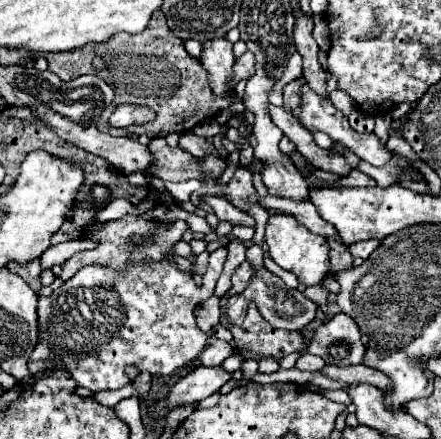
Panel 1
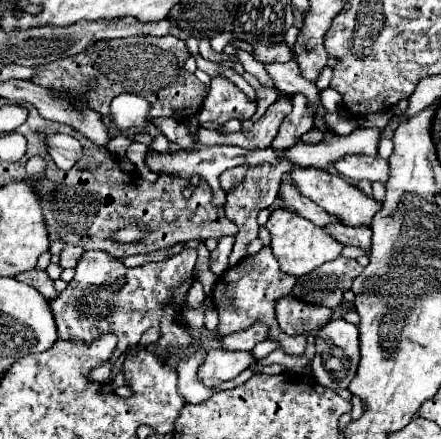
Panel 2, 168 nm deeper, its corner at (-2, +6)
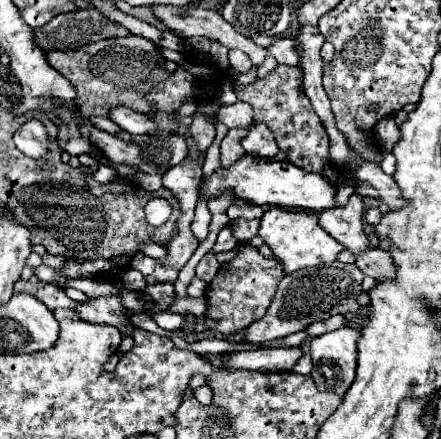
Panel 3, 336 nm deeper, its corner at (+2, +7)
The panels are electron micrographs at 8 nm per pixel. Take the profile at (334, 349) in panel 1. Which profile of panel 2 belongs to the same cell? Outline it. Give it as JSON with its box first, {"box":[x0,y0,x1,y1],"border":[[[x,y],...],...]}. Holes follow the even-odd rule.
{"box":[312,319,360,389],"border":[[[332,319],[324,329],[316,335],[316,355],[312,361],[312,375],[316,381],[328,389],[348,389],[352,377],[356,375],[360,359],[358,349],[358,327],[344,321],[344,319]]]}

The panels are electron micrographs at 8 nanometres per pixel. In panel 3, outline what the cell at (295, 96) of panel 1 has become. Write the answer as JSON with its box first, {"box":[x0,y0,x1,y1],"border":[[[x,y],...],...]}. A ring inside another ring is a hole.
{"box":[242,124,278,158],"border":[[[254,124],[254,128],[250,128],[246,138],[242,140],[242,148],[248,154],[256,154],[260,158],[274,158],[278,154],[276,140],[272,132],[268,132],[266,124]]]}

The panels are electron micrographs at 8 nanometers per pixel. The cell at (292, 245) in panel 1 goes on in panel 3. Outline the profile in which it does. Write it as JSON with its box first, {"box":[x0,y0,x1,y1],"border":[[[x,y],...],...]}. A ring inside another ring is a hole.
{"box":[258,208,344,274],"border":[[[270,208],[264,212],[264,216],[260,220],[258,234],[272,248],[274,256],[282,262],[282,266],[288,274],[296,272],[300,268],[308,268],[308,266],[330,264],[344,250],[344,246],[338,240],[332,240],[332,236],[328,236],[318,226],[316,214],[310,214],[310,212],[288,212],[288,210],[280,210],[280,208]]]}

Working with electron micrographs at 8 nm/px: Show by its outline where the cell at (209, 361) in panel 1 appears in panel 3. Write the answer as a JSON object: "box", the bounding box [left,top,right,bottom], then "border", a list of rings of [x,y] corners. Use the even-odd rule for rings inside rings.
{"box":[244,260,364,344],"border":[[[338,260],[332,264],[320,264],[316,268],[302,268],[292,274],[286,274],[278,286],[278,292],[276,292],[266,316],[252,322],[244,330],[246,342],[264,344],[274,338],[282,338],[282,336],[300,332],[308,324],[324,320],[332,314],[358,312],[360,306],[356,304],[356,296],[362,292],[362,278],[364,278],[364,274],[354,264],[342,264]]]}

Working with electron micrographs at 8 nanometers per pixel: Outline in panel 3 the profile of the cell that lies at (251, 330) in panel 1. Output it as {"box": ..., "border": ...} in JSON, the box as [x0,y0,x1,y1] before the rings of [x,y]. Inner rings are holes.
{"box":[206,244,286,336],"border":[[[242,244],[236,258],[232,262],[220,266],[218,274],[208,284],[206,326],[212,332],[232,336],[232,334],[244,330],[254,320],[260,320],[266,314],[268,304],[272,302],[272,296],[276,294],[276,288],[284,276],[286,276],[286,272],[278,260],[264,258],[258,254],[258,250],[254,246]]]}

